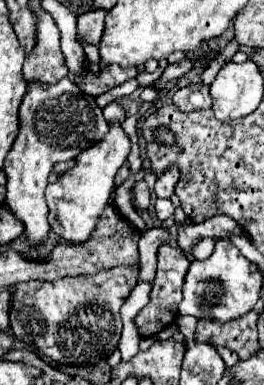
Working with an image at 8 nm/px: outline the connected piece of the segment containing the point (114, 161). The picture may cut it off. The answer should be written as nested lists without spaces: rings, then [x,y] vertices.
[[[110,122],[110,132],[98,146],[90,146],[90,150],[84,150],[76,160],[78,166],[68,170],[56,184],[48,184],[46,188],[46,202],[50,208],[48,222],[52,232],[68,244],[82,244],[86,242],[94,228],[98,226],[104,210],[112,200],[114,194],[114,178],[118,170],[128,162],[130,154],[130,138],[128,134]]]

